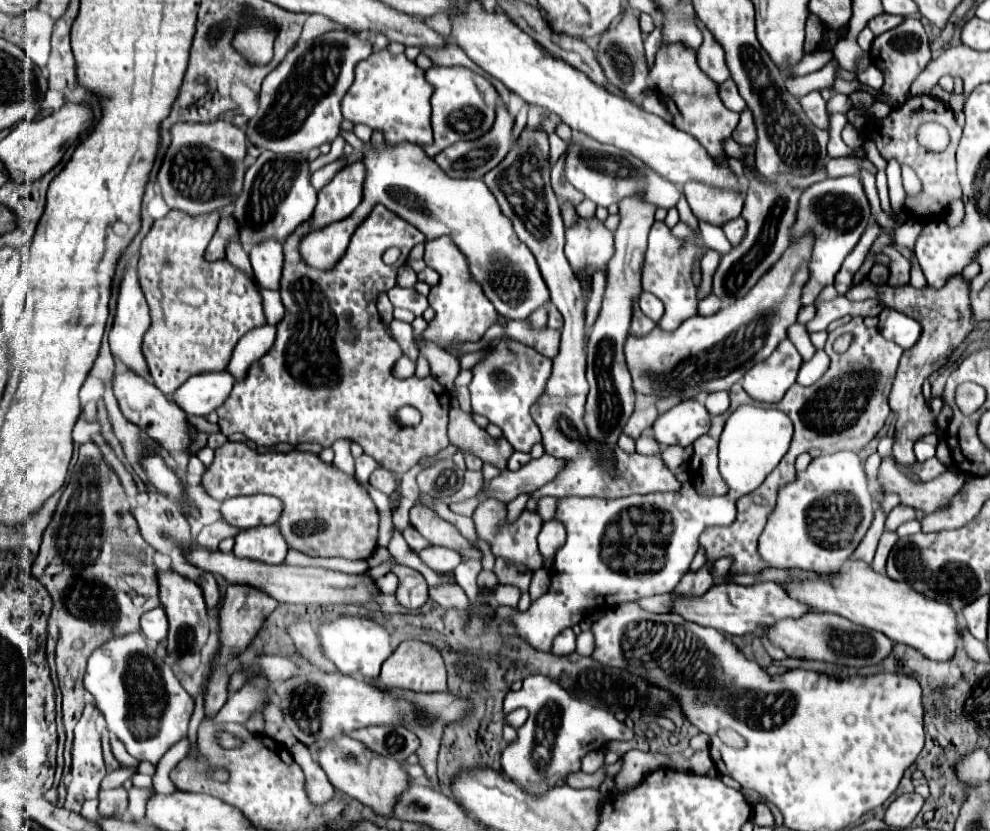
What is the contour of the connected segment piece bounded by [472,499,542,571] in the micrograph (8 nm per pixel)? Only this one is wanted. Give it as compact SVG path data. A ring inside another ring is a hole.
M496 499L492 501L492 505L478 505L474 515L472 515L478 537L486 539L492 545L494 555L506 555L506 559L510 559L514 563L522 563L530 571L540 569L542 557L540 557L540 551L538 551L538 545L536 545L536 537L542 529L542 519L534 511L522 511L518 521L504 525L504 517L506 517L506 505L496 503Z

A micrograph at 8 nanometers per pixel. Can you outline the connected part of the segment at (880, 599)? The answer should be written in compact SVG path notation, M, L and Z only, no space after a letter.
M850 561L836 577L820 575L820 579L816 581L790 583L784 587L788 587L788 591L792 591L792 595L796 595L802 603L808 603L808 607L812 607L814 611L836 613L850 619L852 623L872 627L888 635L888 639L892 639L894 643L914 647L932 661L954 659L956 651L960 649L958 613L948 603L940 603L916 591L908 583L894 581L886 575L876 575L866 563Z

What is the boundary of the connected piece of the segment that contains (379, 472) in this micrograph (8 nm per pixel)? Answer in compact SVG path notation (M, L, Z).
M376 469L372 475L370 475L370 485L380 489L382 493L390 495L394 489L396 489L396 481L394 481L394 475L388 471L388 469Z

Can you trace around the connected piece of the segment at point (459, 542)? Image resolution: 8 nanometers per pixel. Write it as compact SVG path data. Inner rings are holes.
M416 503L416 505L412 507L410 521L412 521L412 527L414 527L416 531L420 531L420 535L422 535L428 543L456 549L456 551L460 551L462 557L482 559L480 551L476 551L476 549L470 545L470 541L464 539L464 537L460 535L460 531L458 531L452 523L440 519L434 511L428 511L426 505Z

